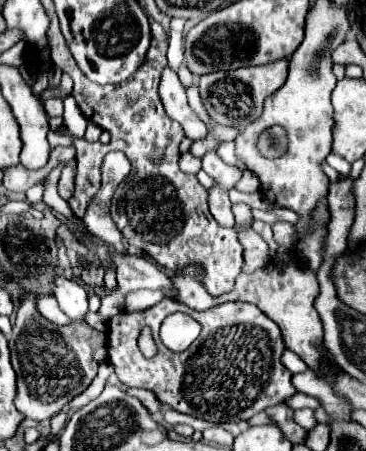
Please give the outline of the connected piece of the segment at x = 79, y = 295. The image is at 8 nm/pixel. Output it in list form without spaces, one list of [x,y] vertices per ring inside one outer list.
[[[57,275],[55,283],[53,283],[53,293],[55,293],[55,299],[57,299],[61,311],[71,321],[83,321],[85,319],[85,315],[89,311],[89,303],[87,303],[89,295],[81,285],[65,279],[63,275]]]

